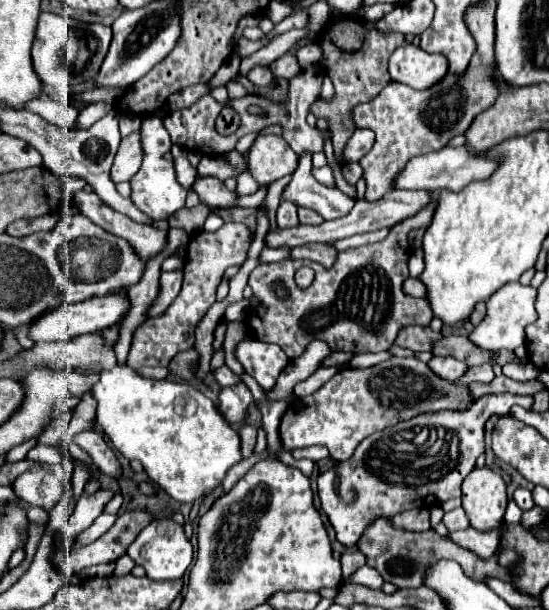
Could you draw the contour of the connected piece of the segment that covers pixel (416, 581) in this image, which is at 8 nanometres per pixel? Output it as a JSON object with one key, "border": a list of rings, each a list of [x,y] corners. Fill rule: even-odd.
{"border":[[[385,516],[375,518],[365,528],[365,532],[361,534],[361,538],[357,540],[355,546],[361,554],[365,554],[367,566],[375,568],[383,576],[385,582],[391,582],[397,588],[419,588],[423,584],[423,564],[427,564],[427,560],[439,560],[439,558],[459,562],[461,568],[467,572],[467,576],[473,576],[479,582],[485,576],[495,576],[495,578],[501,578],[501,580],[507,578],[507,576],[499,576],[499,572],[503,572],[503,568],[499,568],[499,564],[497,564],[497,554],[489,560],[481,560],[479,556],[475,556],[467,548],[457,546],[451,538],[439,536],[435,530],[409,532],[409,530],[403,530],[403,528],[395,528],[391,524],[391,520],[385,518]]]}

